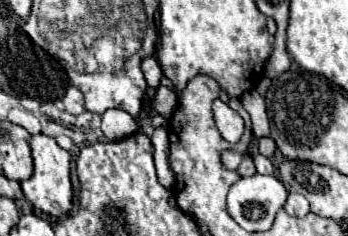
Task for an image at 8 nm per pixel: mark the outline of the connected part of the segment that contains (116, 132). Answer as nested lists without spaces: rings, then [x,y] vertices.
[[[107,109],[101,115],[101,131],[109,141],[117,141],[133,135],[137,131],[137,123],[129,113],[121,109]]]

